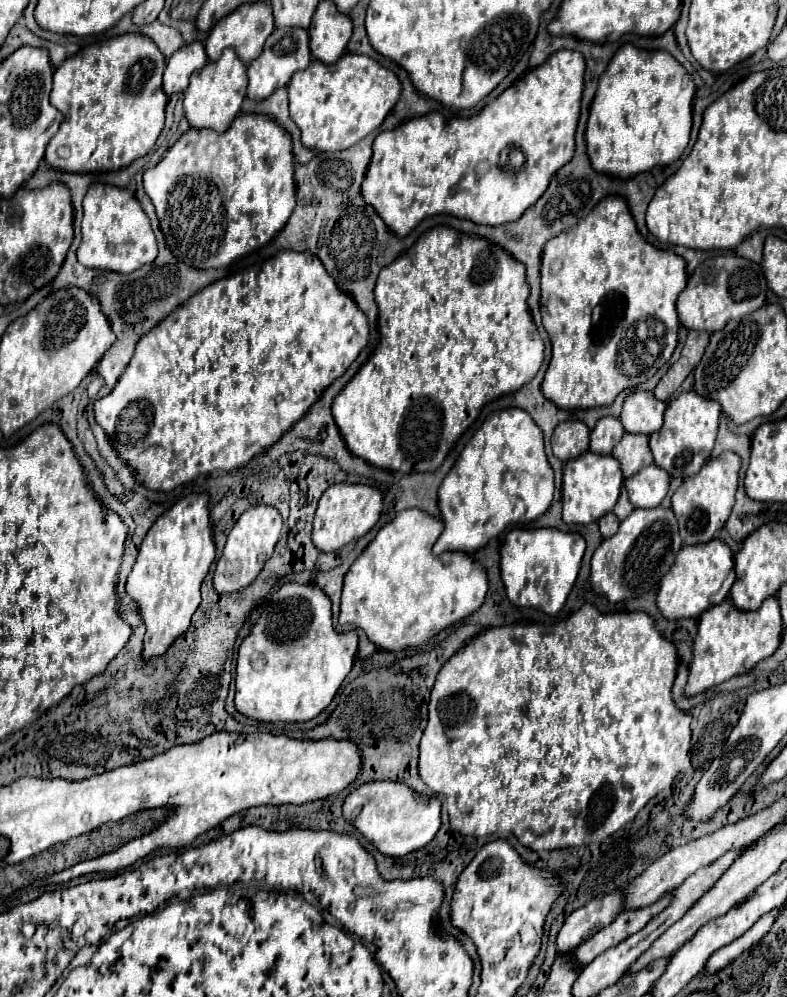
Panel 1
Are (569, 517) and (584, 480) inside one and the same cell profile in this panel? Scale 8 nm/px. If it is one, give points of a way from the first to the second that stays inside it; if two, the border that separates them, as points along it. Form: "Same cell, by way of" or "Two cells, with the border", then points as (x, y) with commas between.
Same cell, by way of (576, 517), (595, 493)

